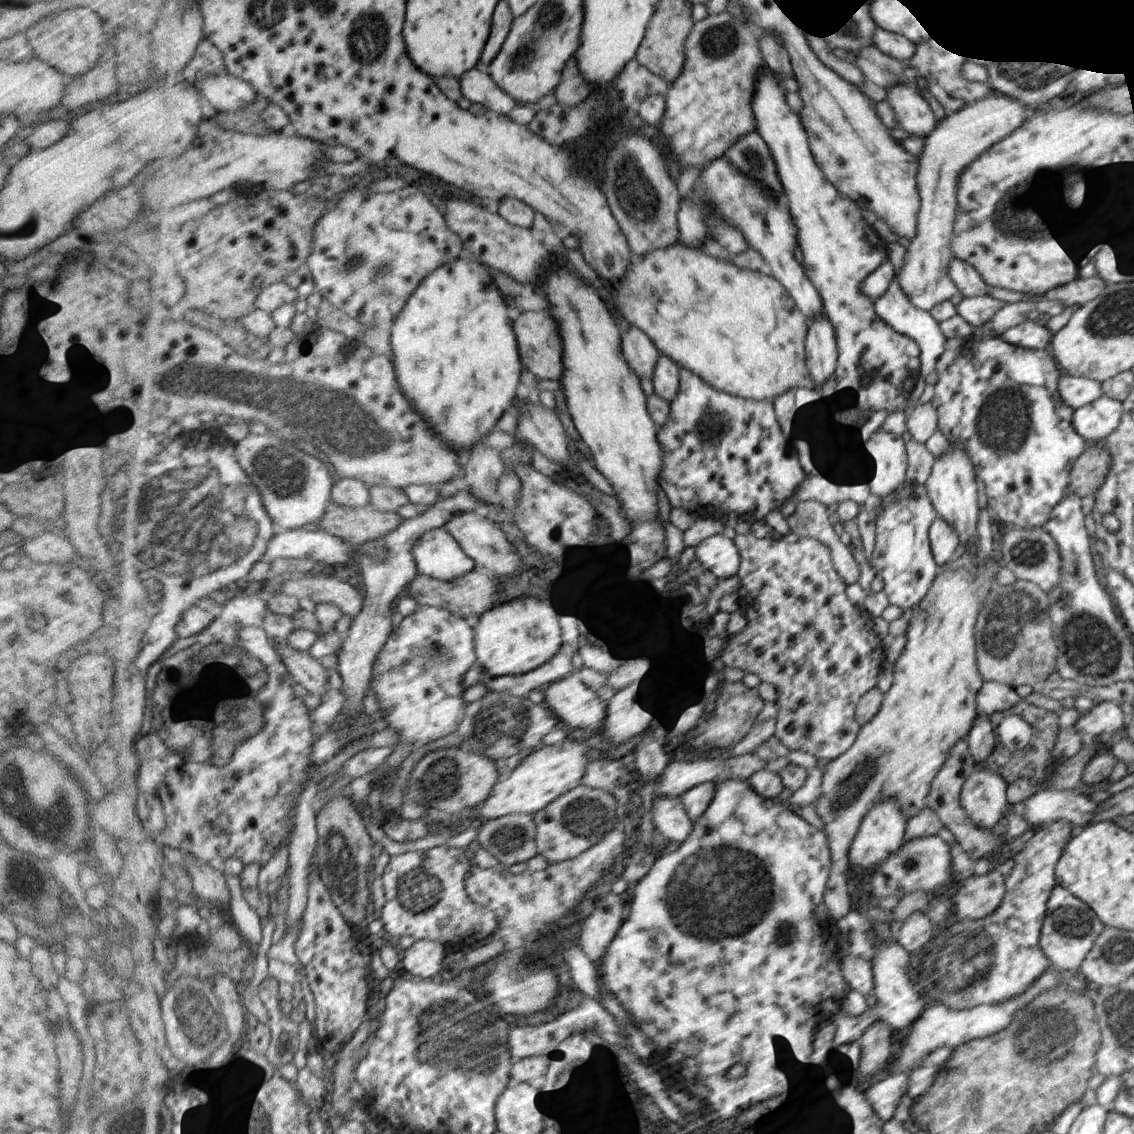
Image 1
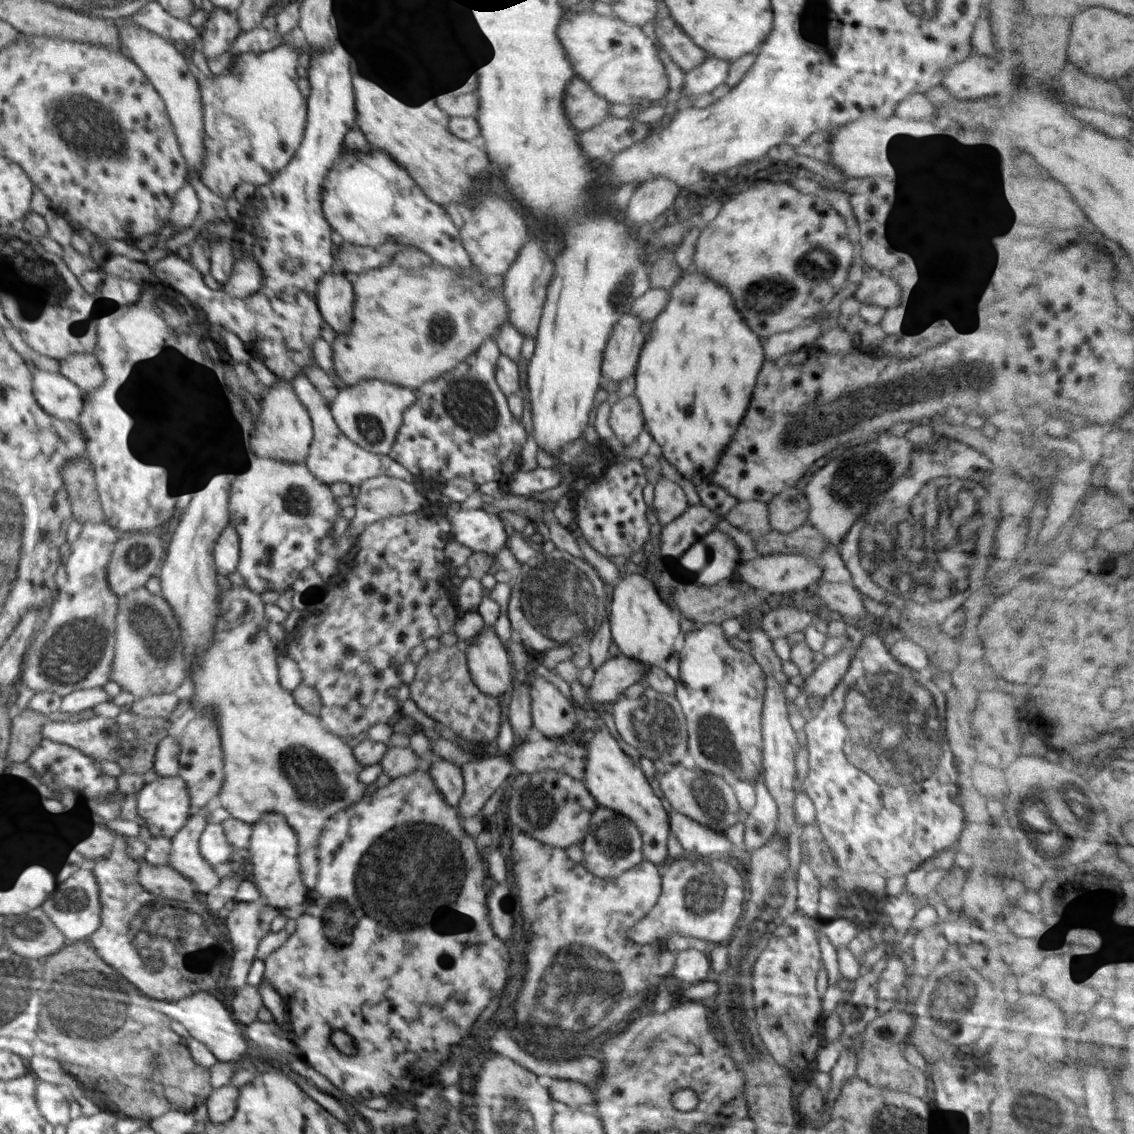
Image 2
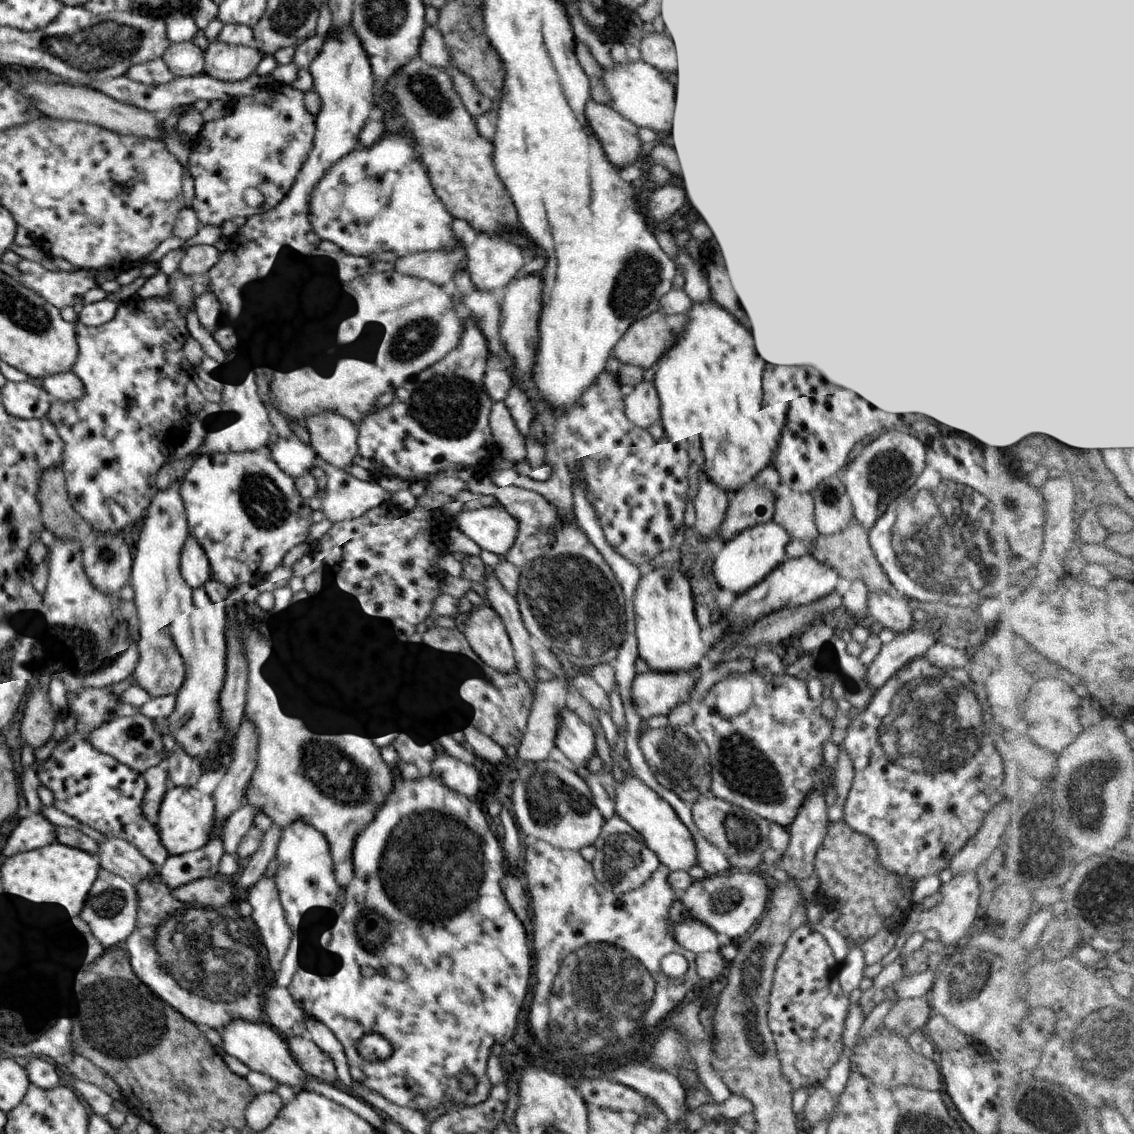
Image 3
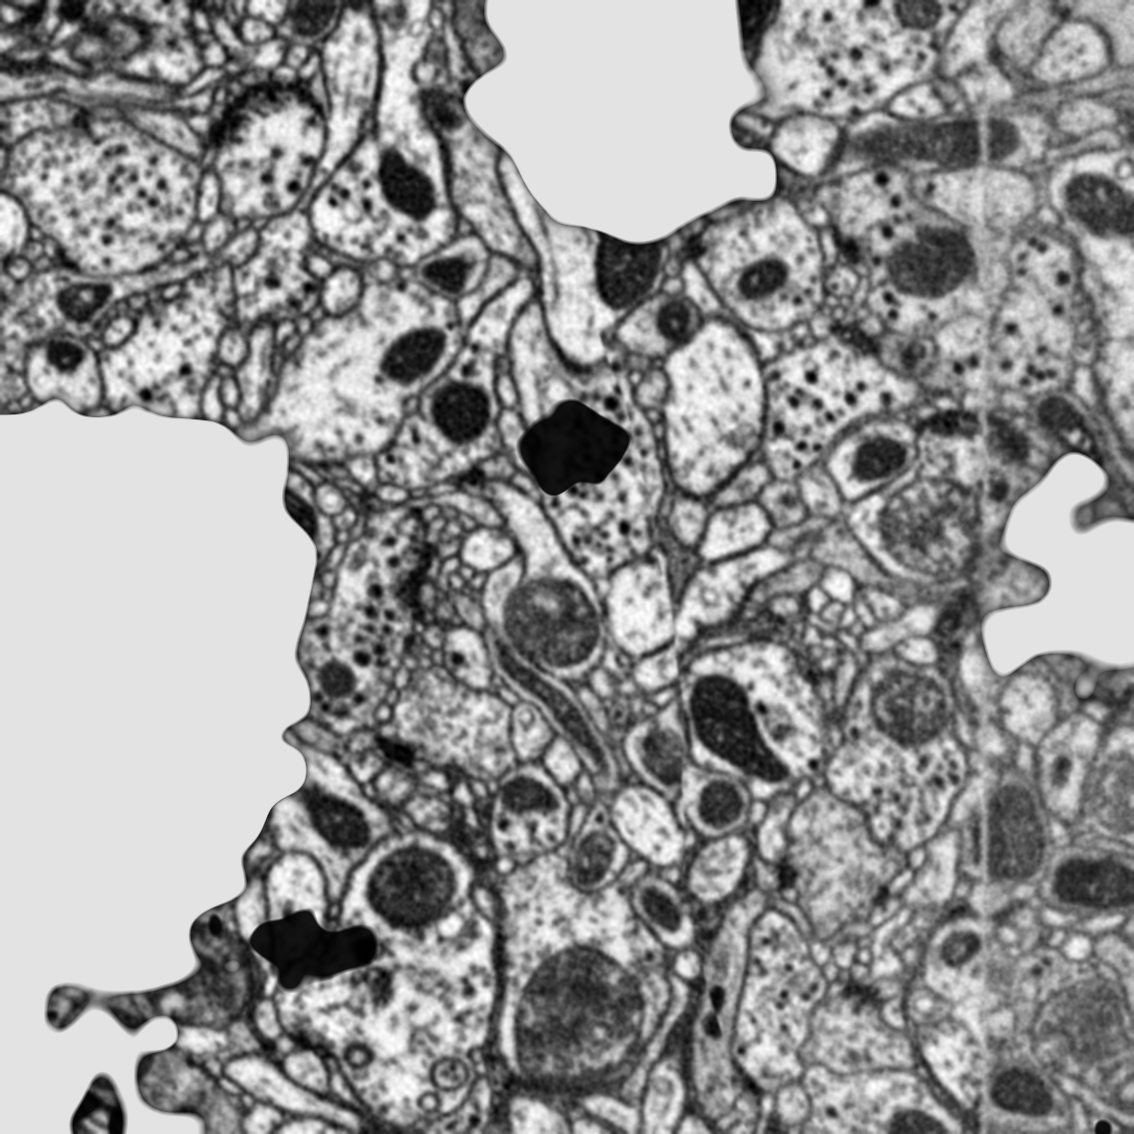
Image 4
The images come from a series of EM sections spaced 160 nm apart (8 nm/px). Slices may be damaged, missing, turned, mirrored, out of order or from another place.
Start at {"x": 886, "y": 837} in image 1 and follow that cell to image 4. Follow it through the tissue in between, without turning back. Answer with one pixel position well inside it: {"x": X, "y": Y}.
{"x": 298, "y": 902}

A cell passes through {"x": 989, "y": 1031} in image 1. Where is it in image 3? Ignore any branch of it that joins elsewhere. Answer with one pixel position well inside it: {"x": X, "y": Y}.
{"x": 263, "y": 1050}

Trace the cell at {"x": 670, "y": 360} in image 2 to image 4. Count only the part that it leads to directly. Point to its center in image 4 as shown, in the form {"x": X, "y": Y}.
{"x": 714, "y": 412}

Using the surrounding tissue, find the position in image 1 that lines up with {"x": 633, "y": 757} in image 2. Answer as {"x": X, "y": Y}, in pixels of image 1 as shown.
{"x": 512, "y": 761}

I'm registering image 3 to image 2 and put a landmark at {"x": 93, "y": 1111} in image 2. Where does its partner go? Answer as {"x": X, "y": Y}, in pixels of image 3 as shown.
{"x": 126, "y": 1126}

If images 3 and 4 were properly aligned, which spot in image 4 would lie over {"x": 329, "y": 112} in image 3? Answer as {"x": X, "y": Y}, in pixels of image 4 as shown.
{"x": 339, "y": 115}

